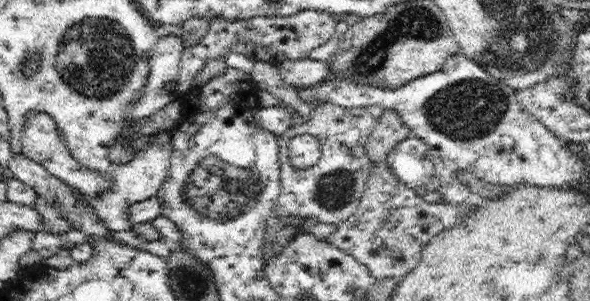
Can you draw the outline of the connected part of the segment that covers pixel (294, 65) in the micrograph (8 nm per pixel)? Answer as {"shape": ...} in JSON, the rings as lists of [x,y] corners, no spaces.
{"shape":[[[308,57],[298,60],[283,60],[279,65],[281,78],[297,90],[321,83],[329,75],[330,70],[331,63]]]}

